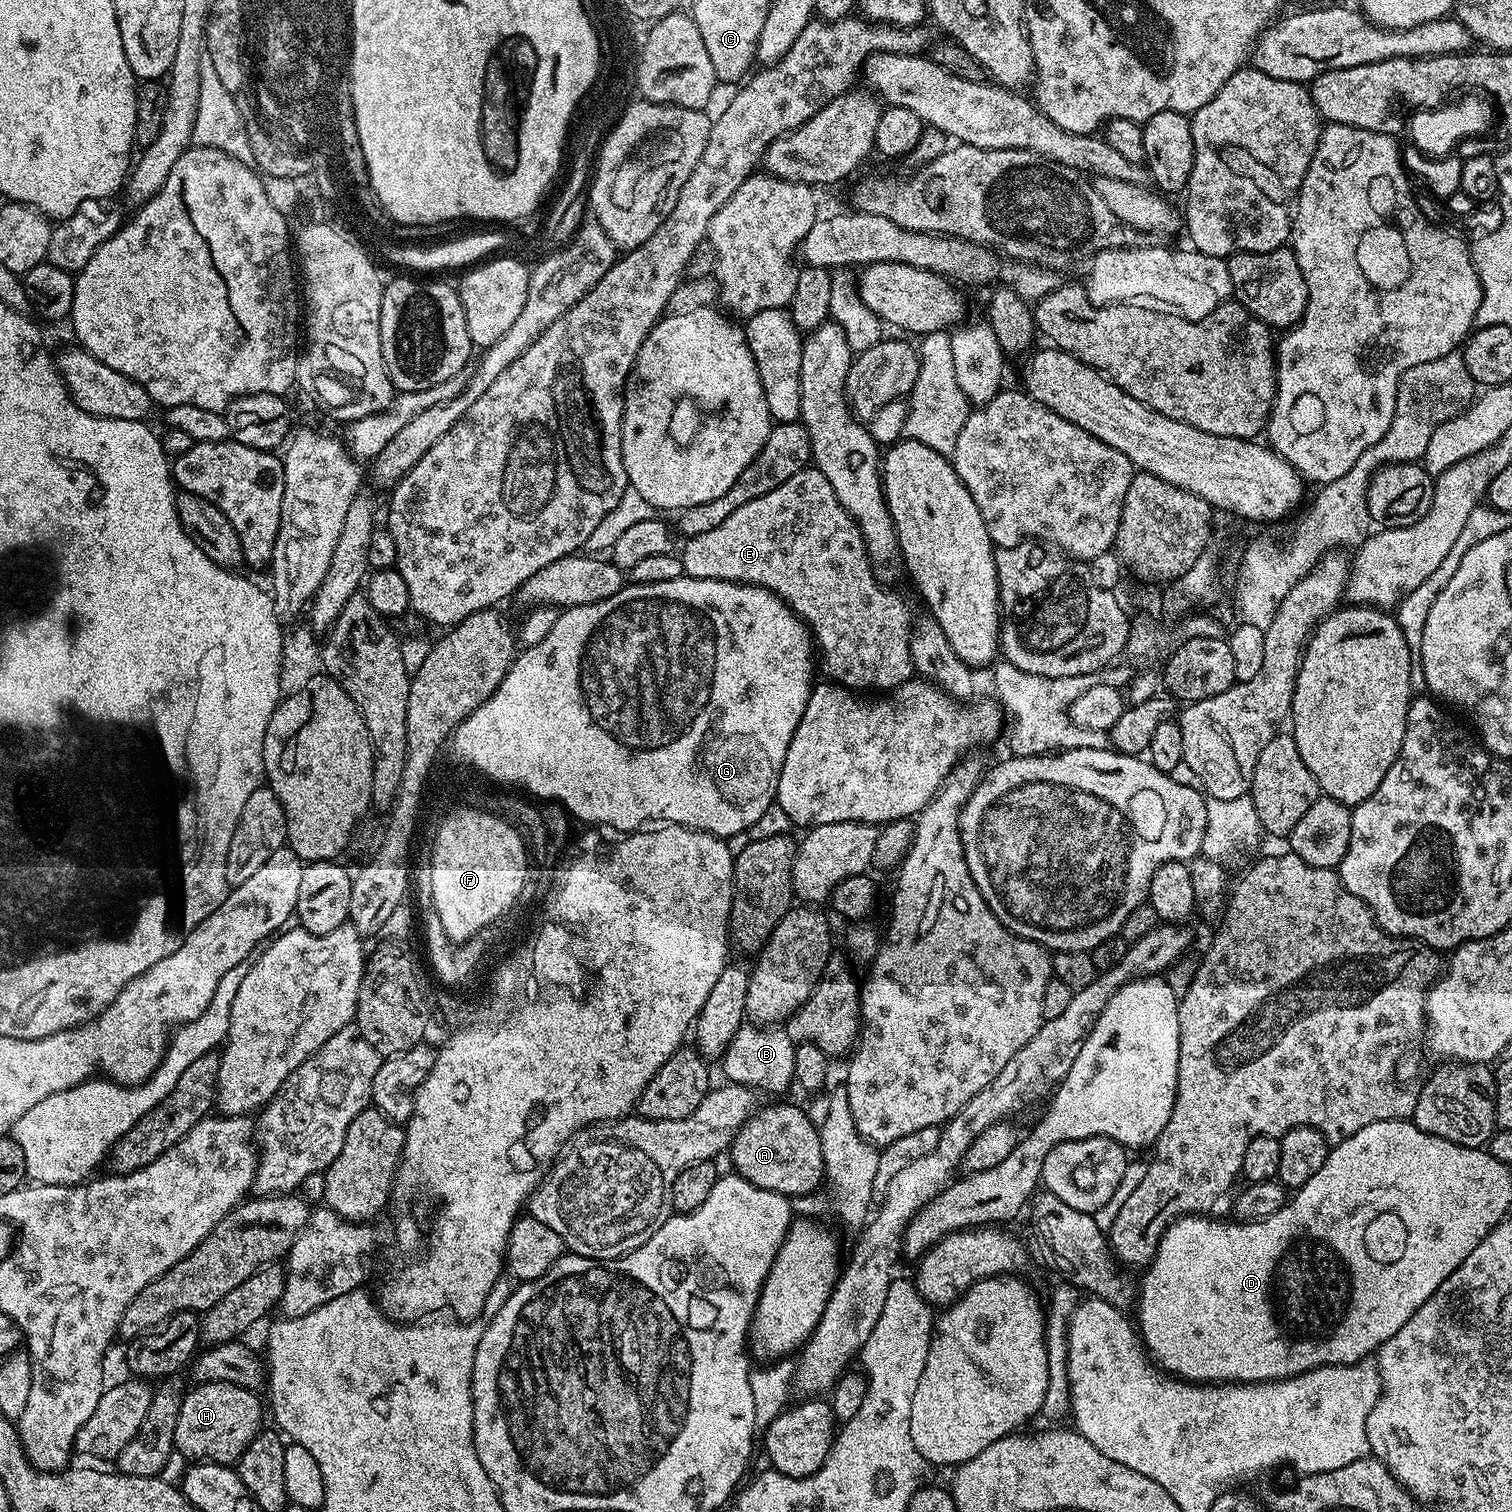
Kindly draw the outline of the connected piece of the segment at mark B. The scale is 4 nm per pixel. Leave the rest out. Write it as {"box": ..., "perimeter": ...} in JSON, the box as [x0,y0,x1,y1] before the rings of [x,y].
{"box":[722,1026,797,1093],"perimeter":[[[742,1026],[734,1034],[728,1048],[724,1051],[722,1057],[723,1079],[730,1084],[742,1084],[757,1093],[782,1092],[790,1086],[793,1087],[796,1078],[794,1074],[796,1046],[797,1041],[792,1040],[783,1027]]]}

